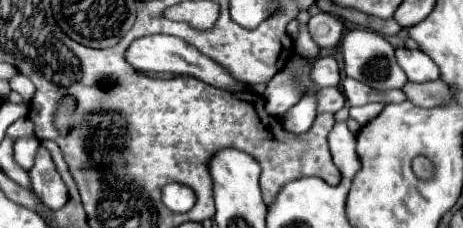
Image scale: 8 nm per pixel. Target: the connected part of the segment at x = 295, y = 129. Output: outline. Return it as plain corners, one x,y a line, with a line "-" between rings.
308,95
308,97
304,97
304,99
300,99
296,105
298,105
298,125
294,125
294,123
288,123
288,127
286,127
286,121
284,121
284,117
282,117
282,123
284,123
284,129
288,129
290,133
296,133
296,135
302,135
302,133
306,133
308,129
310,129
310,125
312,125
312,121
314,121
314,111
316,111
316,105
314,105
316,101

